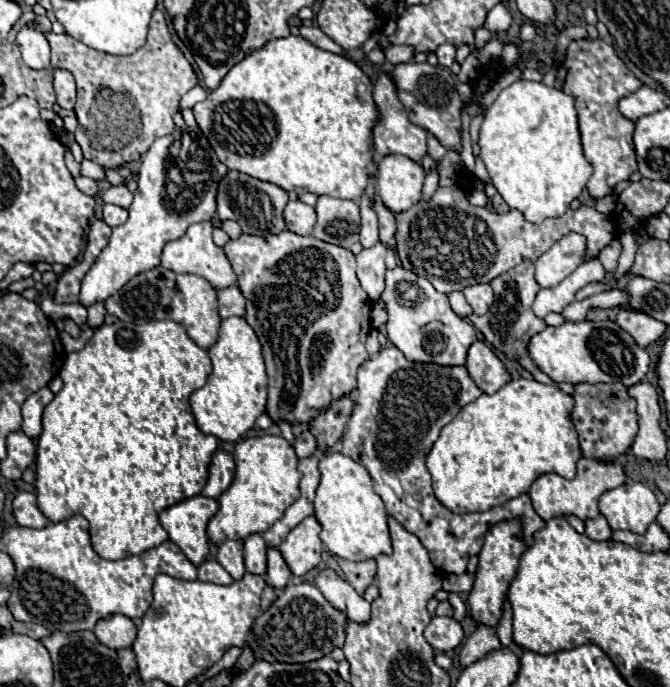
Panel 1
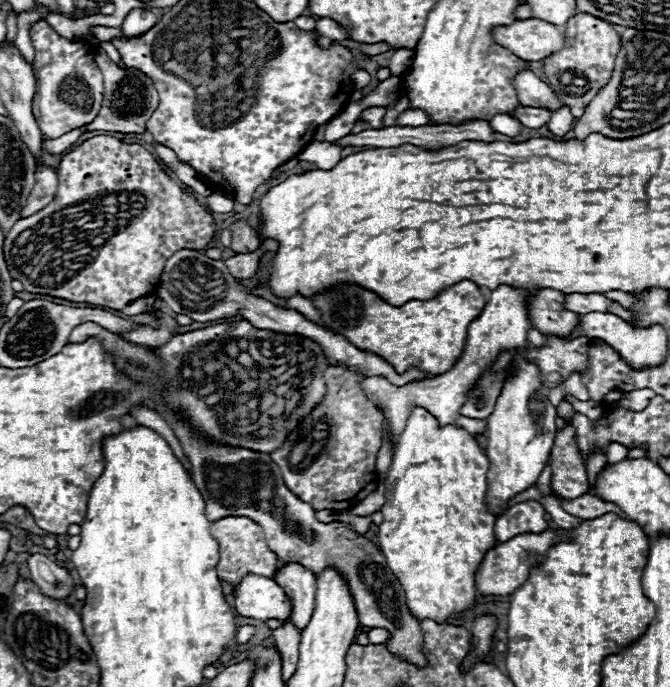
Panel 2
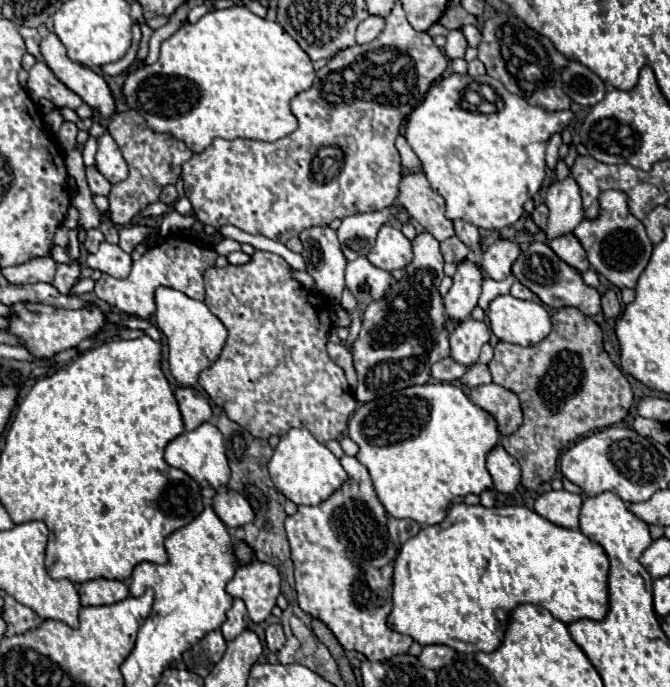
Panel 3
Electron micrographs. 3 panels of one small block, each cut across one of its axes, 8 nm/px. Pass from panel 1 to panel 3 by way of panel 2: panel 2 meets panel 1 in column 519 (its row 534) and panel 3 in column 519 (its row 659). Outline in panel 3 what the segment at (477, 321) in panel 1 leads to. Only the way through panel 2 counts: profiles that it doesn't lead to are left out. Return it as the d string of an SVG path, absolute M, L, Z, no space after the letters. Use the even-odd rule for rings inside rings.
M492 382L486 386L472 388L470 400L496 418L500 434L512 434L518 430L522 422L522 408L514 392Z

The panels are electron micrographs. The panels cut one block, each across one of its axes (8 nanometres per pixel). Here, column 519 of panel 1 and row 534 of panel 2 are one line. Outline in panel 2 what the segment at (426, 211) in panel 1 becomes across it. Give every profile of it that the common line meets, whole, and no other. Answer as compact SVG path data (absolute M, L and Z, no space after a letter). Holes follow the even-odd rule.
M226 516L226 518L222 518L210 526L210 534L218 542L220 558L218 558L216 570L218 570L218 576L222 580L236 586L242 580L242 576L248 572L254 572L254 574L260 574L266 578L274 578L276 572L280 570L278 556L266 546L264 532L254 520L244 518L244 516Z

